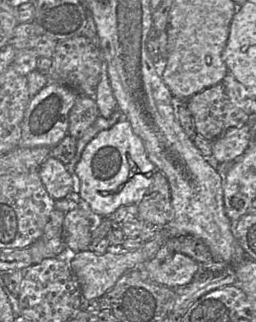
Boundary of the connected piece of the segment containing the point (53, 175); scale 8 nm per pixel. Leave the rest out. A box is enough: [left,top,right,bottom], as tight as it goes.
[39,155,74,199]

